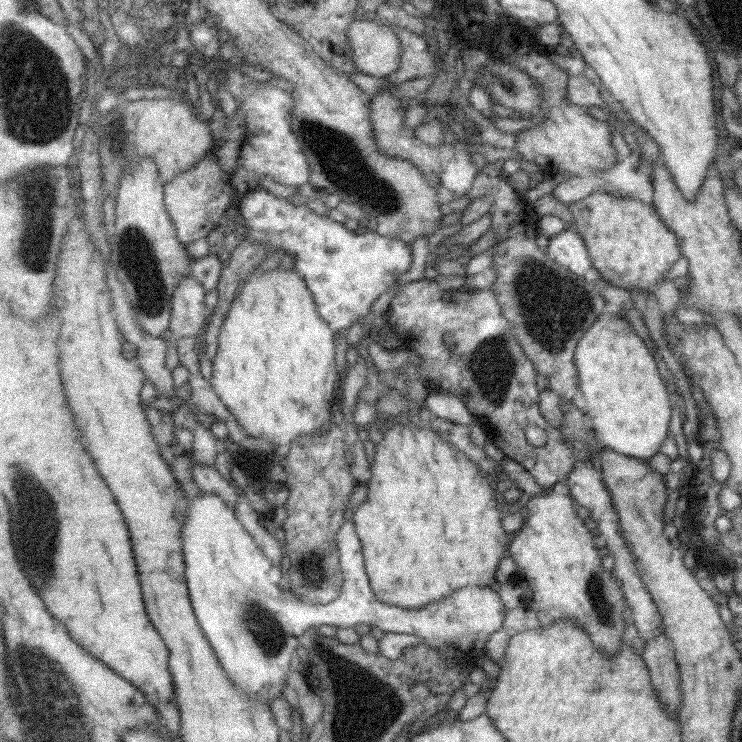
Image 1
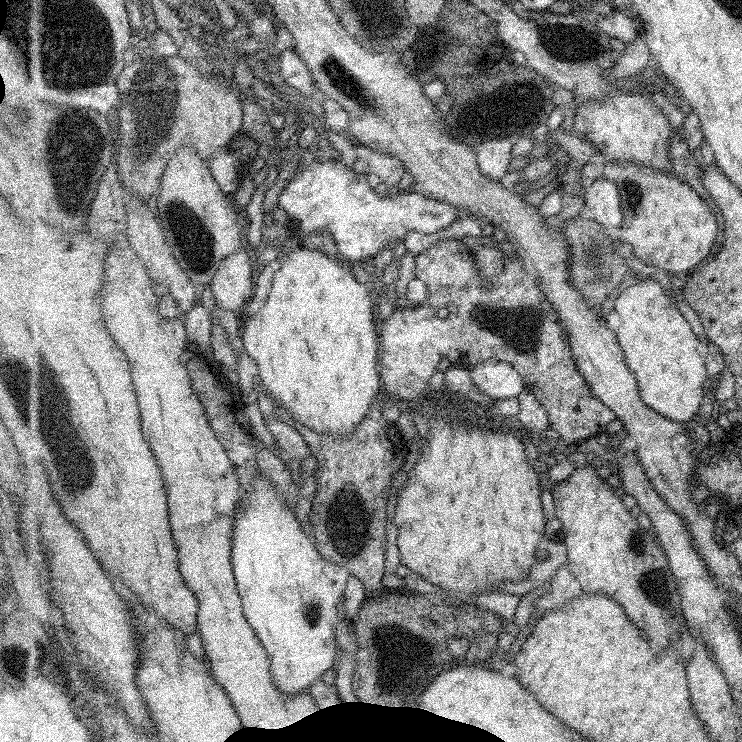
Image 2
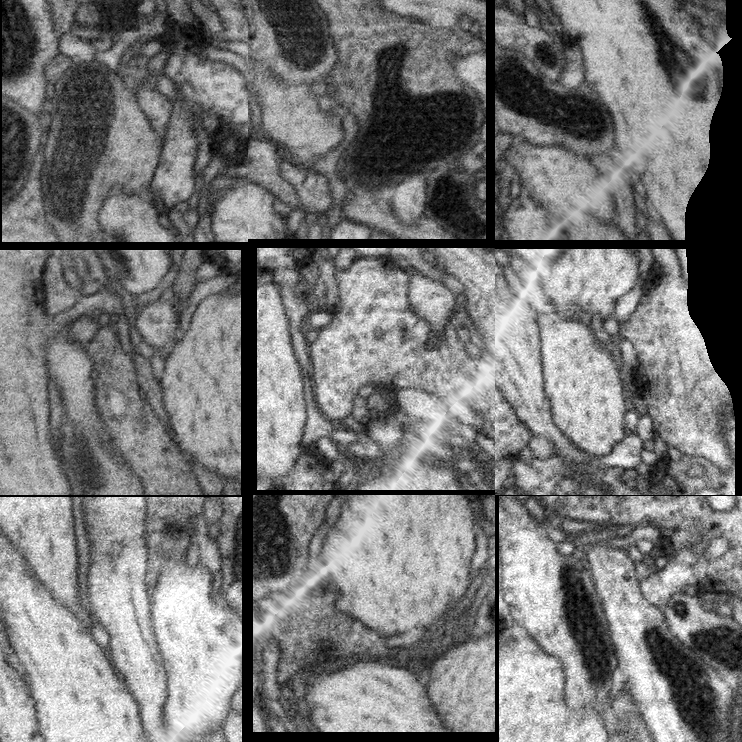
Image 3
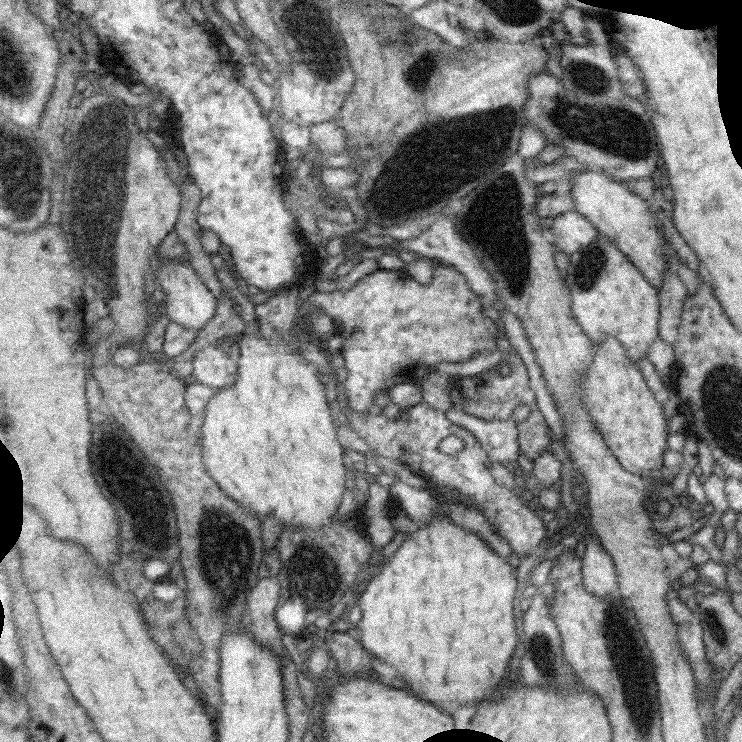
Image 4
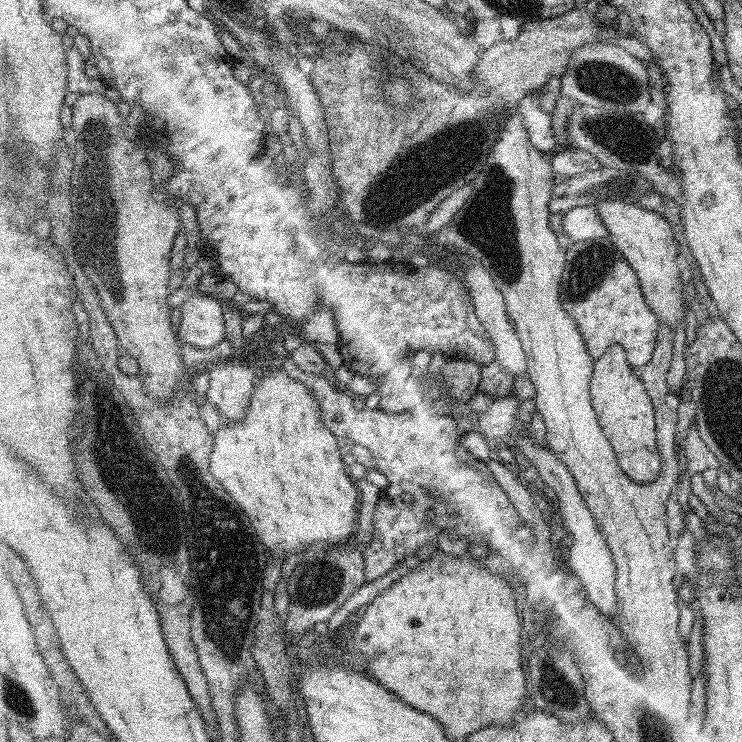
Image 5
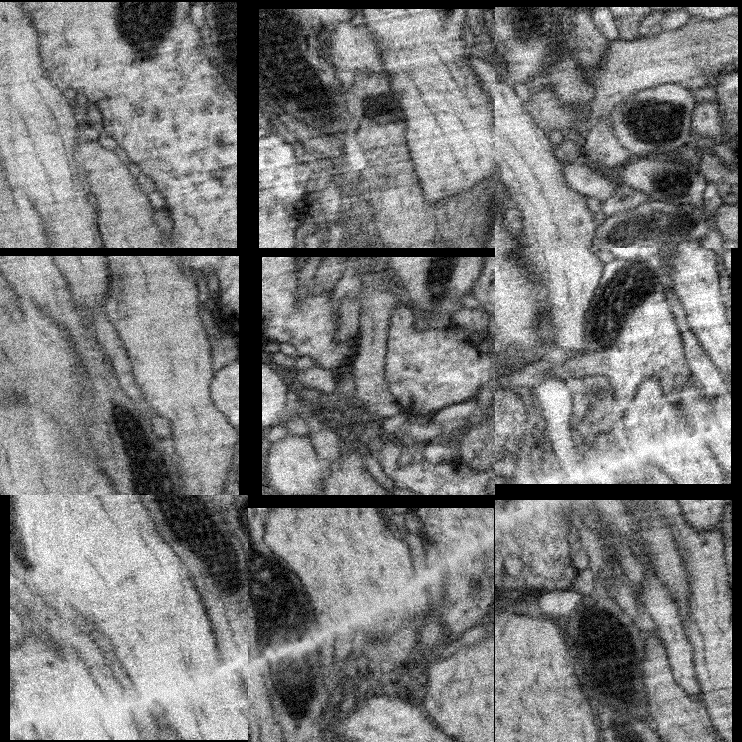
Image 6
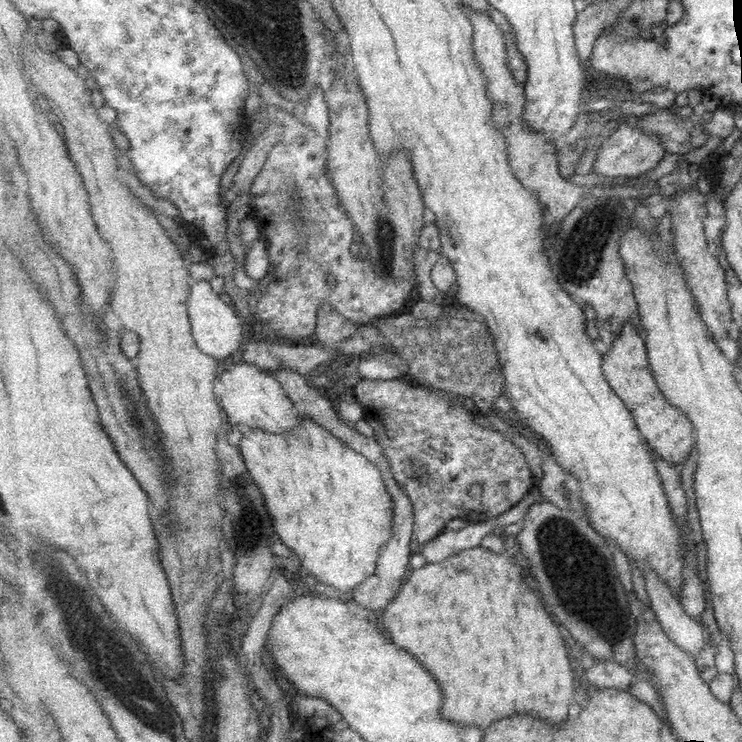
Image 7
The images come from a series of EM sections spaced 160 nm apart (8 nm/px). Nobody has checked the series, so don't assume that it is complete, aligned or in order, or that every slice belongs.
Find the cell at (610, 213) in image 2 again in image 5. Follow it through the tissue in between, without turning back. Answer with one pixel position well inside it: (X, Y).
(584, 223)

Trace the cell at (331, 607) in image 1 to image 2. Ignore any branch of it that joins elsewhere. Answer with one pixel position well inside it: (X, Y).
(290, 594)

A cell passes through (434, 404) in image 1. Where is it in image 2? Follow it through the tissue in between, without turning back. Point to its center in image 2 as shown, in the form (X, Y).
(496, 379)

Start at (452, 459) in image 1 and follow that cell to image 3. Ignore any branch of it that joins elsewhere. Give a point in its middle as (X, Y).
(401, 555)

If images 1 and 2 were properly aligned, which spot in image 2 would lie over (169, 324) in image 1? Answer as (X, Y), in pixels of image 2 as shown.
(208, 280)

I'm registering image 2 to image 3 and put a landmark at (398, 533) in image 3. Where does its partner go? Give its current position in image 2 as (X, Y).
(469, 527)

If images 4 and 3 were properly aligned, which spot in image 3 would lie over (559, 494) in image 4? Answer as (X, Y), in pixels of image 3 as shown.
(516, 477)

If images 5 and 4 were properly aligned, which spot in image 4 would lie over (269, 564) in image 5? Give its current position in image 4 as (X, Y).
(265, 559)

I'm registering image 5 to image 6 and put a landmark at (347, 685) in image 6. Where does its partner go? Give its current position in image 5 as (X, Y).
(277, 632)

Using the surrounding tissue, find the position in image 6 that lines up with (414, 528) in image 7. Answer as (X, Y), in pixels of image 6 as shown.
(456, 618)

